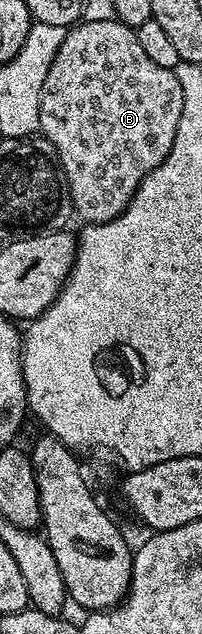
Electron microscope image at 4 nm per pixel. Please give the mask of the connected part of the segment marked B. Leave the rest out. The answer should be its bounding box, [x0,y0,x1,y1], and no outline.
[38,19,184,225]

